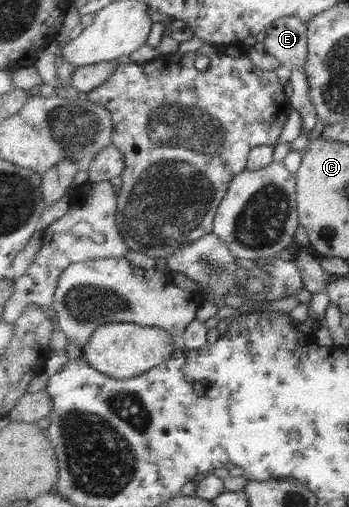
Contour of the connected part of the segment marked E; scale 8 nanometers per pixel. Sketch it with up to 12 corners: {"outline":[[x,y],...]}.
{"outline":[[276,19],[265,51],[289,69],[306,71],[308,24]]}

